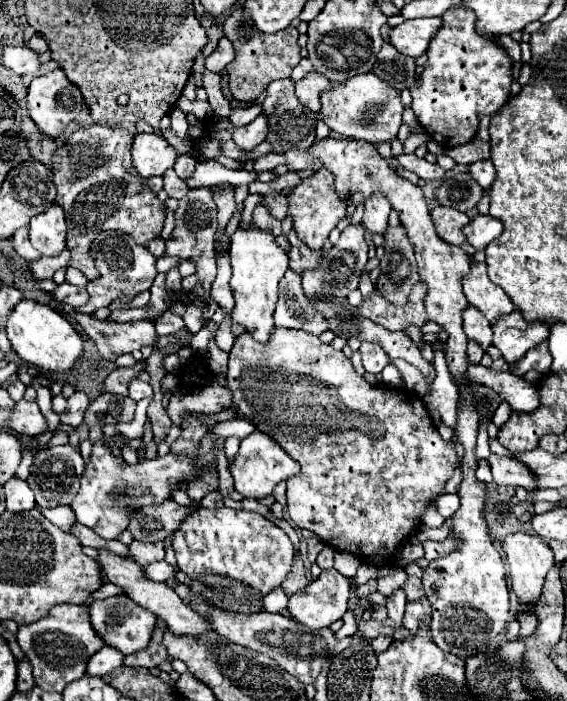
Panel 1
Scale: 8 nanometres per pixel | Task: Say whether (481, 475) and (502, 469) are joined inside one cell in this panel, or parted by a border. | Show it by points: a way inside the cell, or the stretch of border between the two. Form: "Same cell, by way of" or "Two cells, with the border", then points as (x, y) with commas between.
Two cells, with the border (487, 459), (487, 462), (489, 462), (489, 466), (491, 466), (491, 472), (493, 473), (494, 481)

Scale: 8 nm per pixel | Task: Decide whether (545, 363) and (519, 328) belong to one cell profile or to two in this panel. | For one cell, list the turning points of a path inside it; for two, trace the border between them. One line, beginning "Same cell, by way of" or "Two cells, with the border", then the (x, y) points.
Two cells, with the border (512, 369), (516, 367), (517, 362), (520, 362), (520, 359), (531, 348), (548, 340)

